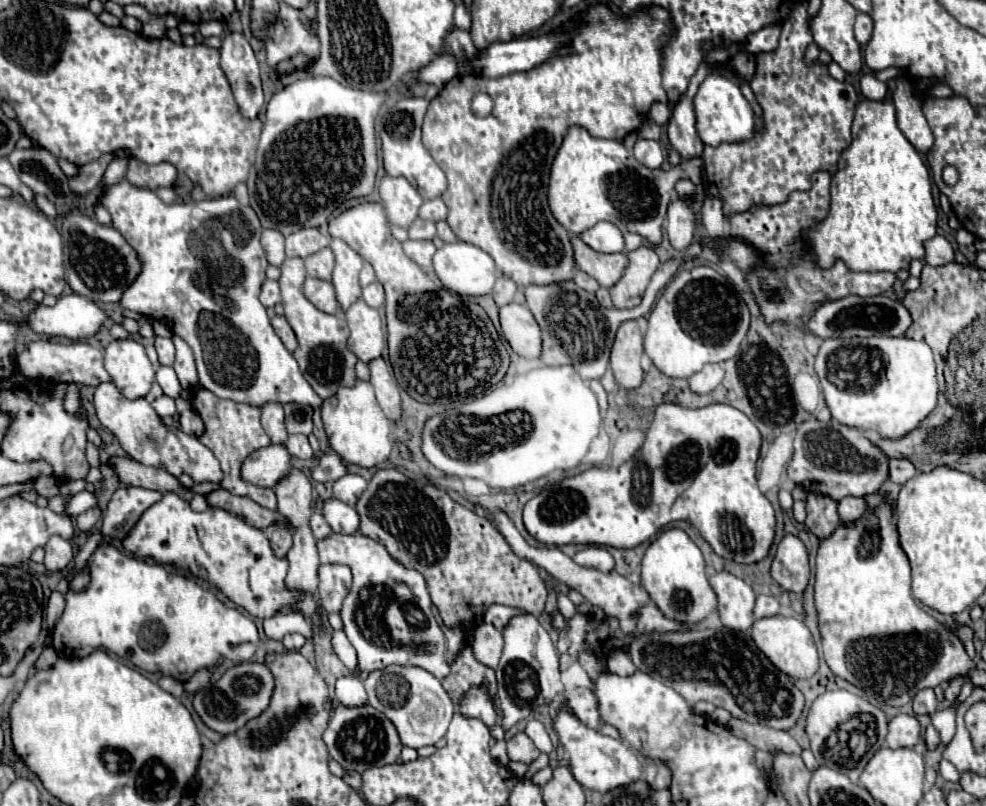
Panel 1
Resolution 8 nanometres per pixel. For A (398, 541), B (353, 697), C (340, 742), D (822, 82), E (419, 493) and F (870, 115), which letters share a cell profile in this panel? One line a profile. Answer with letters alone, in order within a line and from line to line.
A E
B
C
D
F

